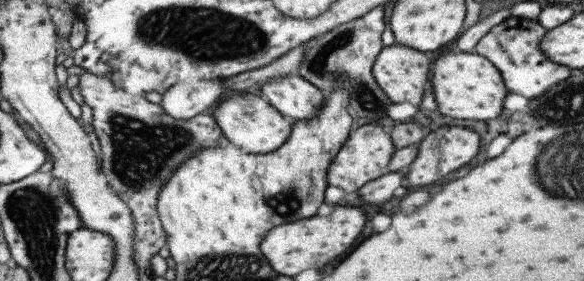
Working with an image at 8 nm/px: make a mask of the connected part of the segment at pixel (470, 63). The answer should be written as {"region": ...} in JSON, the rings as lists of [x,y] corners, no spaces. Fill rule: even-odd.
{"region":[[[477,53],[443,55],[435,63],[435,77],[433,77],[441,113],[455,119],[471,119],[471,121],[485,121],[497,117],[503,109],[501,101],[507,95],[501,75],[492,62]]]}

